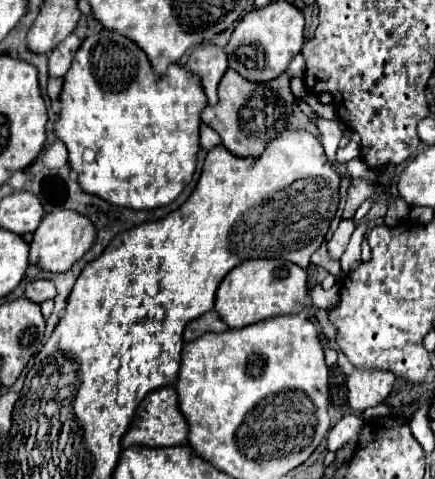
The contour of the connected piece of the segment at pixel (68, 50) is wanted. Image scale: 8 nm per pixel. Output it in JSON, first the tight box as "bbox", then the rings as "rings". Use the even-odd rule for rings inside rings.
{"bbox":[48,34,80,78],"rings":[[[70,34],[66,40],[62,40],[52,52],[50,52],[50,62],[48,62],[48,72],[50,72],[50,76],[54,76],[54,78],[62,78],[66,72],[68,72],[68,68],[70,68],[70,64],[72,64],[72,58],[74,58],[74,54],[76,54],[76,50],[78,50],[78,46],[80,46],[80,38],[76,36],[76,34]]]}

